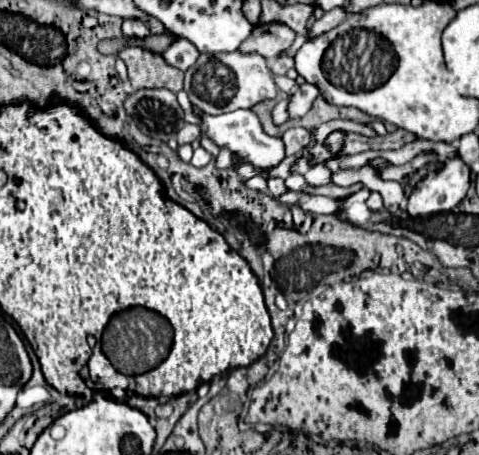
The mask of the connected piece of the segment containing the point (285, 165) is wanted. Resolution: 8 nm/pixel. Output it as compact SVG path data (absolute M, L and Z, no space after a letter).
M285 159L285 161L281 161L275 169L269 169L269 171L259 171L265 179L269 179L269 177L281 177L281 179L285 179L285 177L289 177L291 173L289 173L289 167L291 167L291 161L289 159Z

